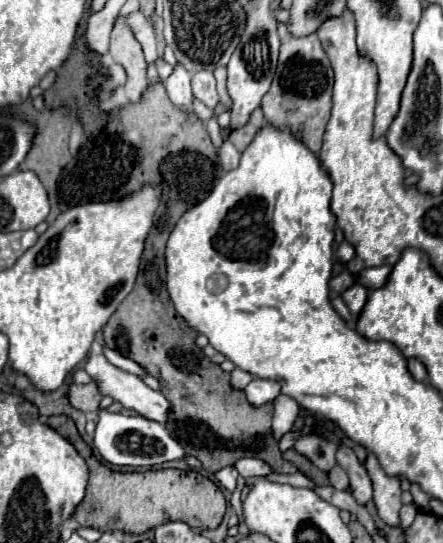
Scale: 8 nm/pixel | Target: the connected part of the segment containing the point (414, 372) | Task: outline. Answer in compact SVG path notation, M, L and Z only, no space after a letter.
M409 358L407 360L407 368L409 368L409 372L411 372L411 376L415 380L419 380L419 382L427 380L427 370L425 370L425 366L417 358Z

